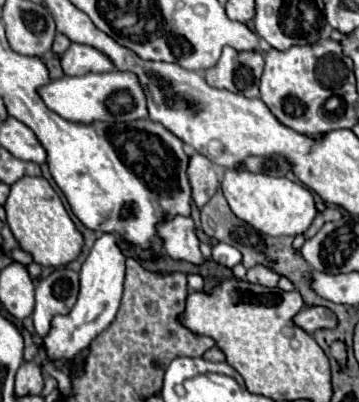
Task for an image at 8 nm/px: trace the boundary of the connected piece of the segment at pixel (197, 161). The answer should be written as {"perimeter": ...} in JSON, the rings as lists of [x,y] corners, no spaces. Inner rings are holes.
{"perimeter":[[[189,154],[189,166],[187,166],[189,184],[193,190],[193,198],[197,206],[201,208],[217,190],[217,174],[213,170],[213,164],[203,154]]]}

